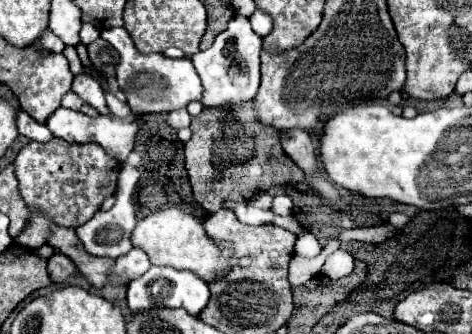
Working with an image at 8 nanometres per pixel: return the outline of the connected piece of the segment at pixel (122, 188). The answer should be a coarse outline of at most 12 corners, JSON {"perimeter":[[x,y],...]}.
{"perimeter":[[121,166],[117,202],[75,228],[85,250],[117,260],[137,224],[139,170]]}

